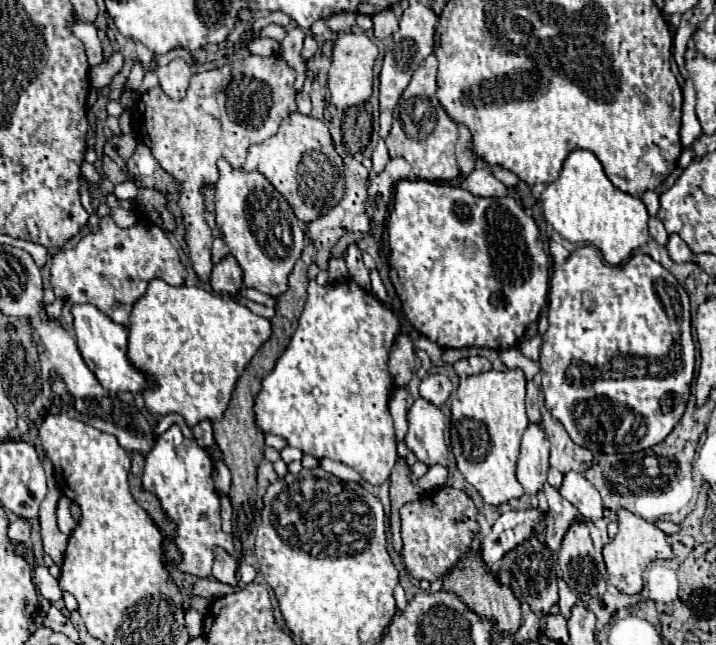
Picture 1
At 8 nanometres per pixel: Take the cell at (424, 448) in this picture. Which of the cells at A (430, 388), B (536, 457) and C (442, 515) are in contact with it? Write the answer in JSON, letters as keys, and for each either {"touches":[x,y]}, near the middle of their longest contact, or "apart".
{"A":{"touches":[429,402]},"B":"apart","C":"apart"}

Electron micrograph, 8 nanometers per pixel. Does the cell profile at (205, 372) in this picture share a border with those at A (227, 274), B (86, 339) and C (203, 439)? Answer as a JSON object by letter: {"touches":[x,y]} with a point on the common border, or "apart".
{"A":{"touches":[221,293]},"B":{"touches":[133,365]},"C":{"touches":[202,420]}}

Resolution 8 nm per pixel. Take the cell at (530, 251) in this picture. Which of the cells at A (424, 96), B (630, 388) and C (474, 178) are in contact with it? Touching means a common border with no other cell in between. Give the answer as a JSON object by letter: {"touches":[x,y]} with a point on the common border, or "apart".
{"A":{"touches":[433,181]},"B":{"touches":[548,287]},"C":{"touches":[480,196]}}

